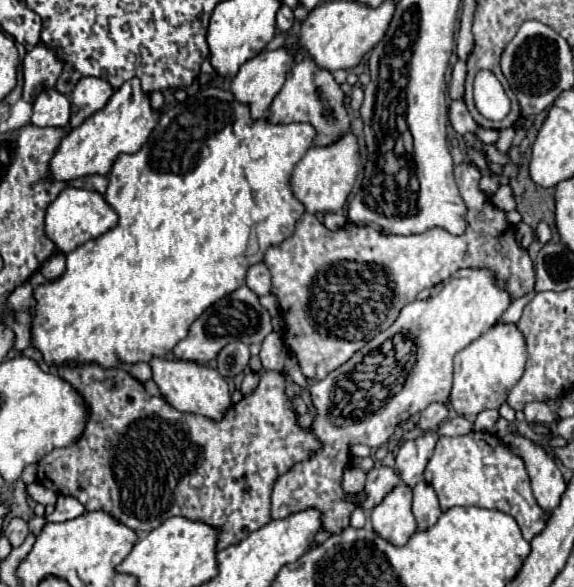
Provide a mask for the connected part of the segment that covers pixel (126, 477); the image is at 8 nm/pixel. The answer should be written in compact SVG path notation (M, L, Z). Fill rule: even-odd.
M91 362L83 366L61 364L57 372L81 392L89 406L89 420L83 436L73 446L51 450L43 456L37 482L55 486L63 496L79 498L87 510L109 512L137 532L151 532L171 516L187 516L189 520L203 520L221 530L219 550L227 548L227 544L237 544L271 520L271 488L275 478L321 450L321 442L313 430L297 424L297 412L285 394L283 372L263 372L259 386L233 404L221 420L175 410L163 396L149 396L143 384L123 368L101 368ZM197 466L199 492L191 486L191 474L197 472Z

